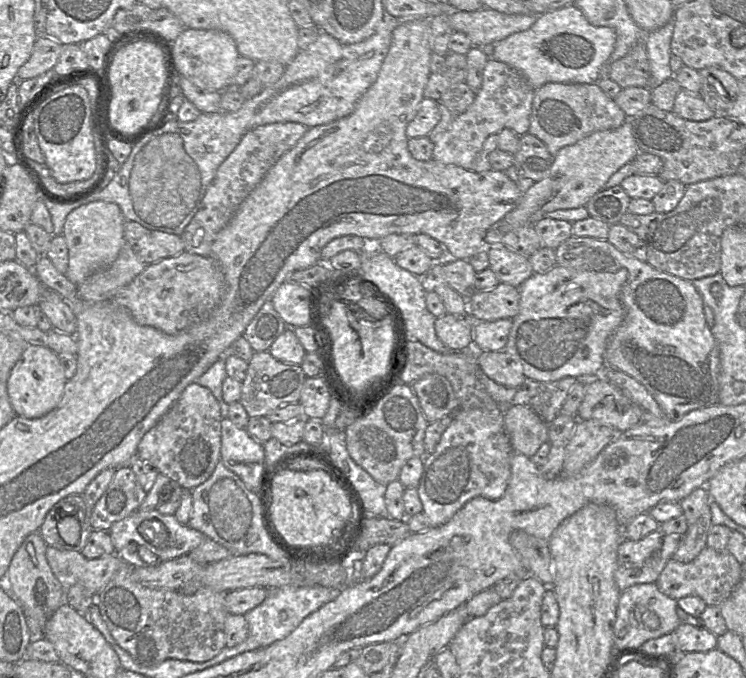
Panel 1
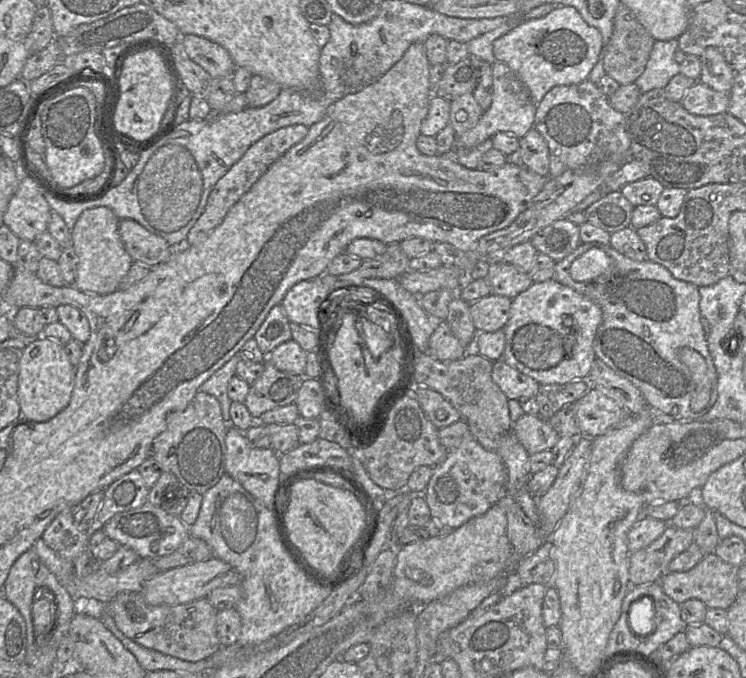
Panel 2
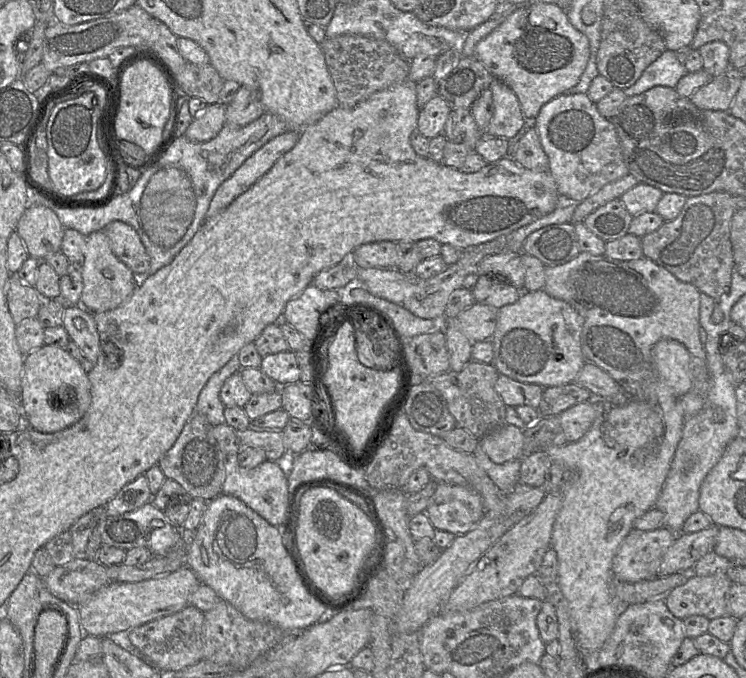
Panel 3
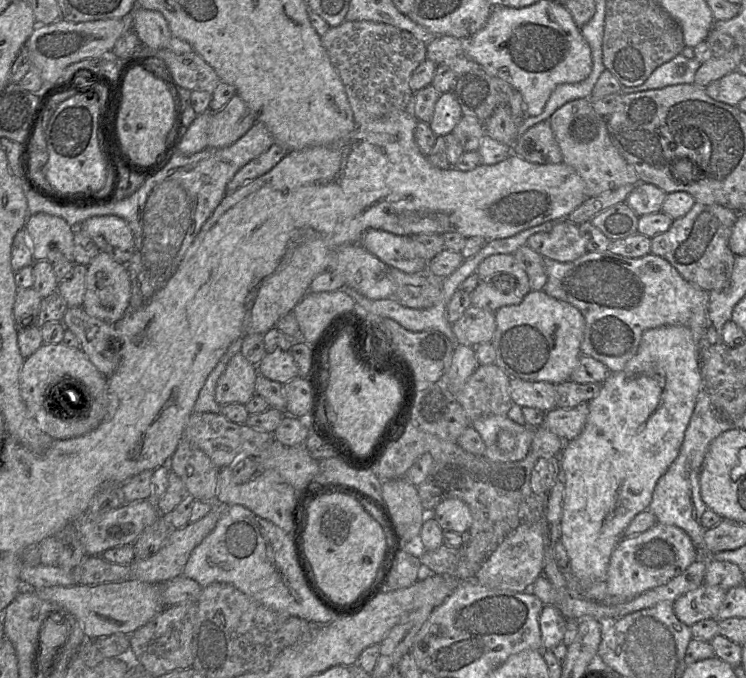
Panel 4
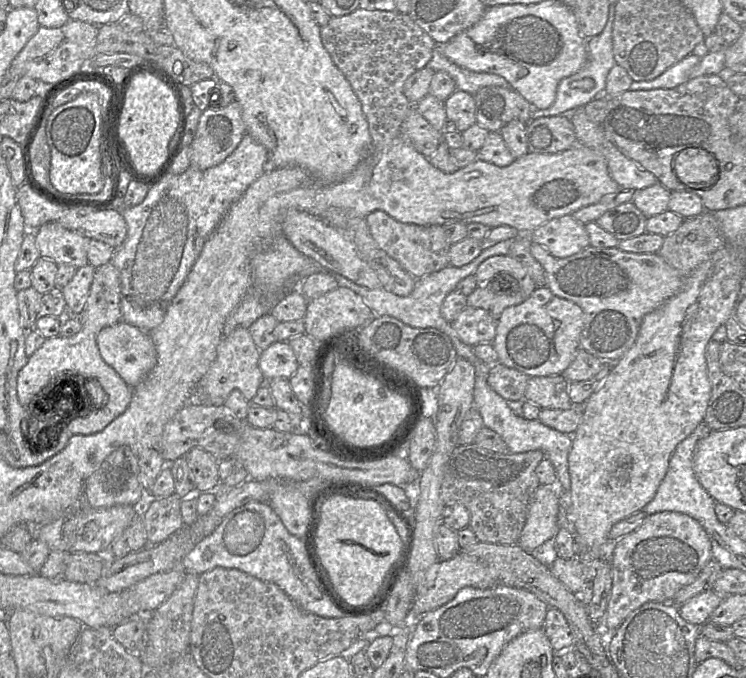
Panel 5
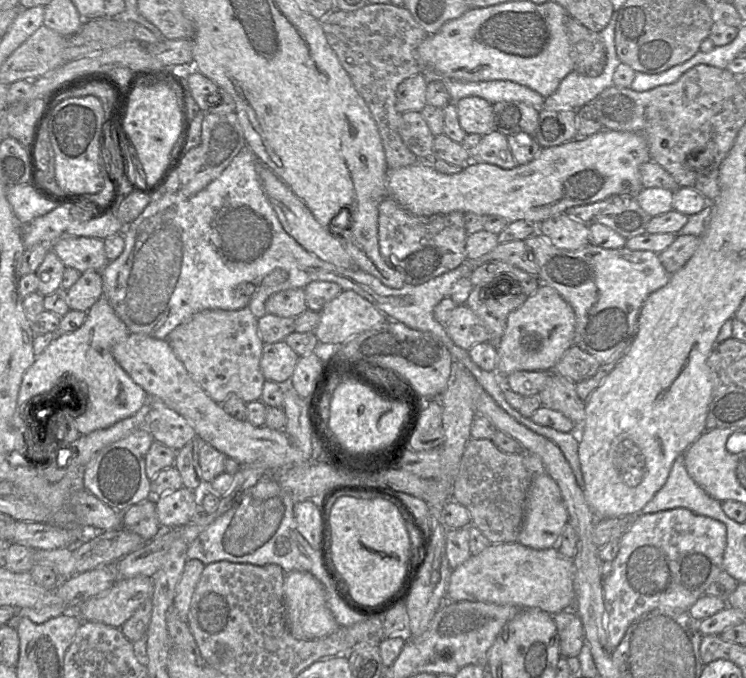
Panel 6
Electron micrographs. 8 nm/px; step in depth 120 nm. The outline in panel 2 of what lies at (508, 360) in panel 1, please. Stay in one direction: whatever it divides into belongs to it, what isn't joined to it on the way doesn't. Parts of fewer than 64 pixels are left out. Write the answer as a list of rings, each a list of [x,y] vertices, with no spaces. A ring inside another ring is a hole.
[[[504,360],[493,363],[492,379],[508,399],[535,398],[540,384],[509,366]]]

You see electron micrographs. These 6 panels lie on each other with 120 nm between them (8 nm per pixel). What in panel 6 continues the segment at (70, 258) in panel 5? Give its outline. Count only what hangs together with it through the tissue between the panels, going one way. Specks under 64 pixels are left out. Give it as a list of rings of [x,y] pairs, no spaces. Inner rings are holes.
[[[69,237],[56,242],[51,248],[65,267],[80,273],[101,271],[107,264],[104,241],[93,237]]]

